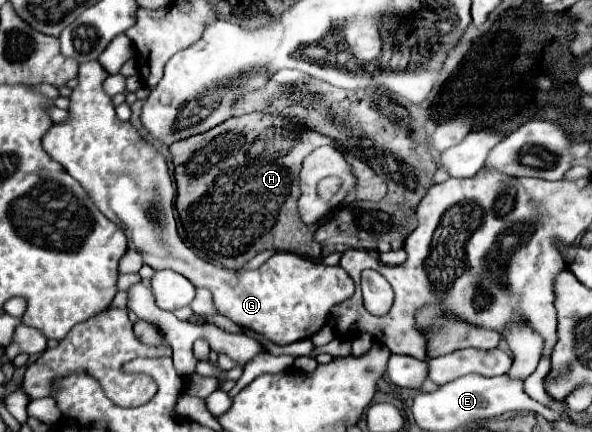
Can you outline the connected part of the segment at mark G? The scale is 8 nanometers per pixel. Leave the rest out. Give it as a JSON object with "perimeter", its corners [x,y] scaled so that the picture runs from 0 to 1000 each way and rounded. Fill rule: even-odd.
{"perimeter":[[[167,141],[137,146],[133,174],[130,174],[133,192],[120,215],[117,275],[110,275],[103,285],[90,285],[86,299],[73,313],[69,331],[73,331],[73,345],[79,350],[79,359],[90,373],[103,377],[110,387],[110,396],[117,405],[123,405],[123,414],[130,414],[137,424],[137,433],[150,447],[150,456],[164,475],[164,484],[211,535],[221,576],[228,576],[242,590],[252,590],[252,595],[242,595],[242,604],[248,613],[255,613],[258,623],[289,623],[289,627],[316,641],[329,664],[353,669],[360,683],[360,706],[363,706],[367,725],[394,738],[404,757],[427,762],[427,766],[448,775],[451,785],[458,785],[468,799],[488,799],[498,789],[529,780],[552,748],[563,706],[569,706],[596,683],[596,646],[573,613],[552,618],[552,613],[532,609],[525,600],[512,600],[508,590],[481,586],[481,581],[458,590],[438,623],[410,627],[410,632],[400,632],[400,627],[390,627],[380,618],[367,618],[367,613],[340,600],[336,590],[329,590],[299,539],[299,507],[296,507],[296,479],[292,479],[296,424],[292,424],[292,410],[285,405],[282,363],[275,354],[269,354],[255,331],[248,331],[221,285],[208,285],[198,275],[188,225],[174,211],[174,188],[181,178],[184,174],[177,169],[177,160],[171,155]]]}

